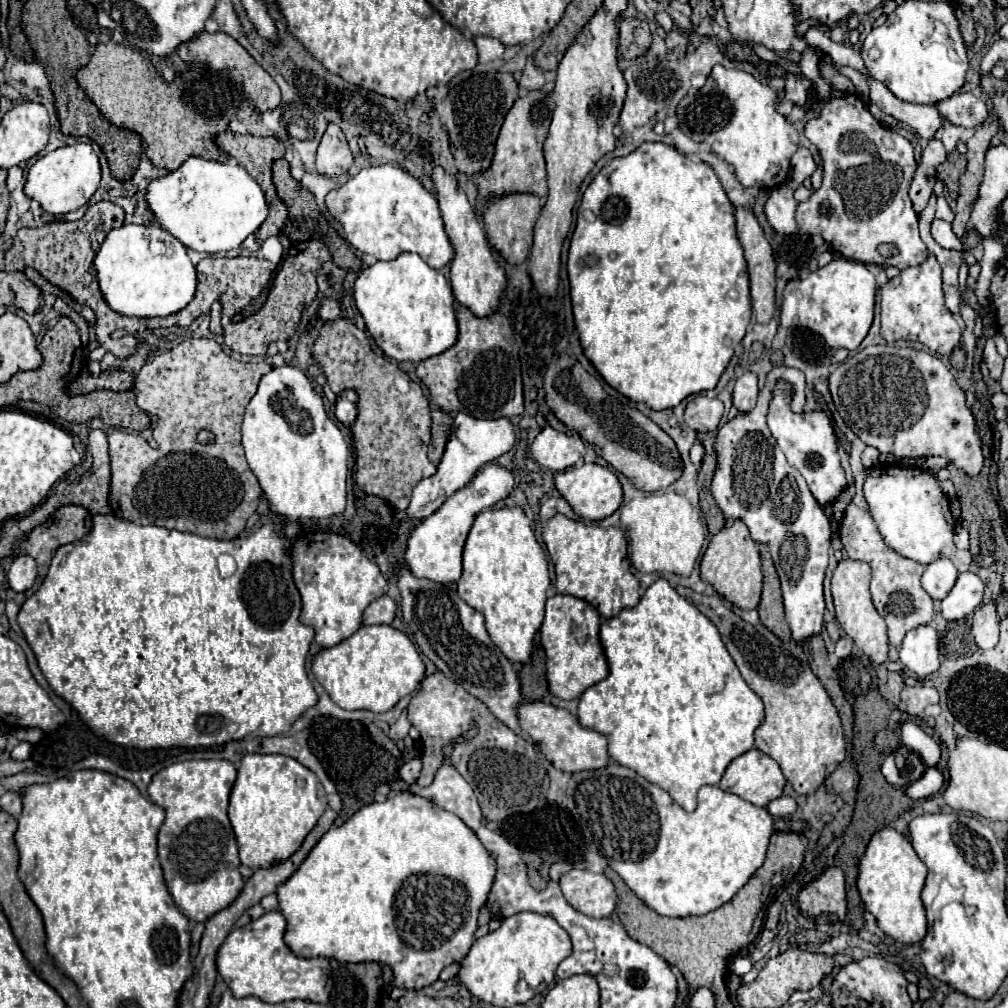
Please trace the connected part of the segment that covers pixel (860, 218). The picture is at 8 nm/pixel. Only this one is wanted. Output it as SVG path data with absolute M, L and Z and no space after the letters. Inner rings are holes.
M844 94L832 102L826 102L820 116L806 122L806 138L816 144L822 156L824 180L818 190L810 194L806 202L800 202L796 208L796 222L808 234L820 234L830 248L840 252L844 258L880 264L880 266L896 266L900 270L908 266L920 266L930 250L918 236L918 216L912 208L912 200L908 196L912 176L918 168L914 160L914 150L910 140L900 136L896 130L884 128L866 108L866 104L856 94ZM890 242L898 248L898 254L892 258L882 258L876 252L878 244Z

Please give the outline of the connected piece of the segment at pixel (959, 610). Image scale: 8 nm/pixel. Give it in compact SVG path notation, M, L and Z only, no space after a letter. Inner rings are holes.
M962 572L948 596L940 602L940 614L946 620L960 620L982 604L984 582L974 572Z

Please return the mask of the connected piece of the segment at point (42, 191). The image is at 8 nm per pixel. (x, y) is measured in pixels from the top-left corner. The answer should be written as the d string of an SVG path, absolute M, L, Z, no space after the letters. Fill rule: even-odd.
M76 142L38 158L34 166L28 170L24 194L36 200L48 214L62 216L84 206L96 192L98 184L100 184L100 164L94 148L88 142Z

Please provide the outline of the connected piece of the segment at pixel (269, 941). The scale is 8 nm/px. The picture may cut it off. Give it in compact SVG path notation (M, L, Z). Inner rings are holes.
M266 912L258 920L250 922L244 928L234 928L222 946L218 948L216 954L216 968L222 980L228 984L230 992L234 998L246 998L246 996L256 996L264 1002L276 1004L284 1000L310 1000L310 1002L320 1002L326 1004L330 996L330 962L326 958L298 958L290 952L290 948L284 944L282 934L286 928L286 920L280 912Z

